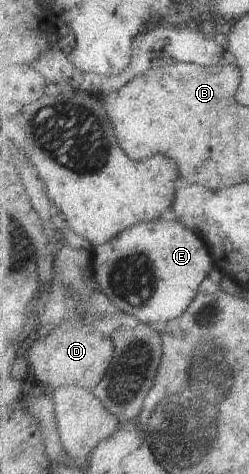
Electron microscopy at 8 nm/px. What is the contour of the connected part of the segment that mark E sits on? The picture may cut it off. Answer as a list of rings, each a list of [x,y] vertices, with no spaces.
[[[141,222],[110,243],[92,249],[96,280],[101,291],[121,311],[133,313],[145,324],[169,323],[187,311],[197,297],[199,285],[215,269],[207,245],[182,223]]]

